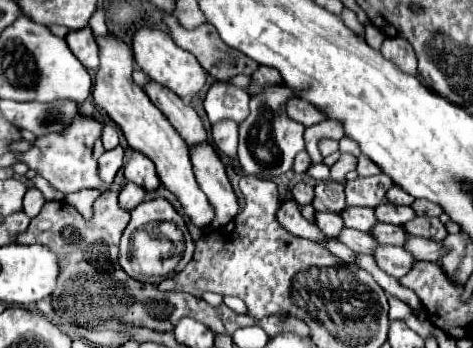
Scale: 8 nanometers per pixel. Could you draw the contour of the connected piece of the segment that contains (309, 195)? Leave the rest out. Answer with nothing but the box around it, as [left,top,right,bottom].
[293,183,313,205]

